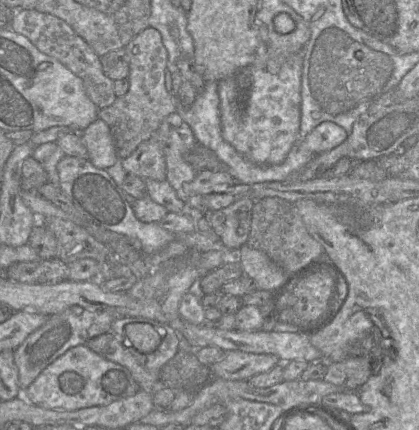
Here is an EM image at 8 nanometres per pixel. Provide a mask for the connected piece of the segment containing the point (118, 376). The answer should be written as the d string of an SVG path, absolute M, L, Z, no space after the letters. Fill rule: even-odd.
M79 345L69 349L48 365L23 391L22 396L30 403L44 409L75 411L109 405L133 396L139 390L139 385L127 368L107 360L87 345Z

